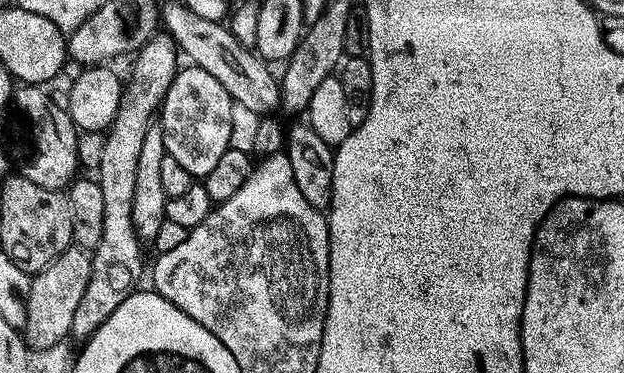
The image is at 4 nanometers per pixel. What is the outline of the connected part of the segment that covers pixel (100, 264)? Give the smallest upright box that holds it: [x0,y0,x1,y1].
[71,34,181,342]

